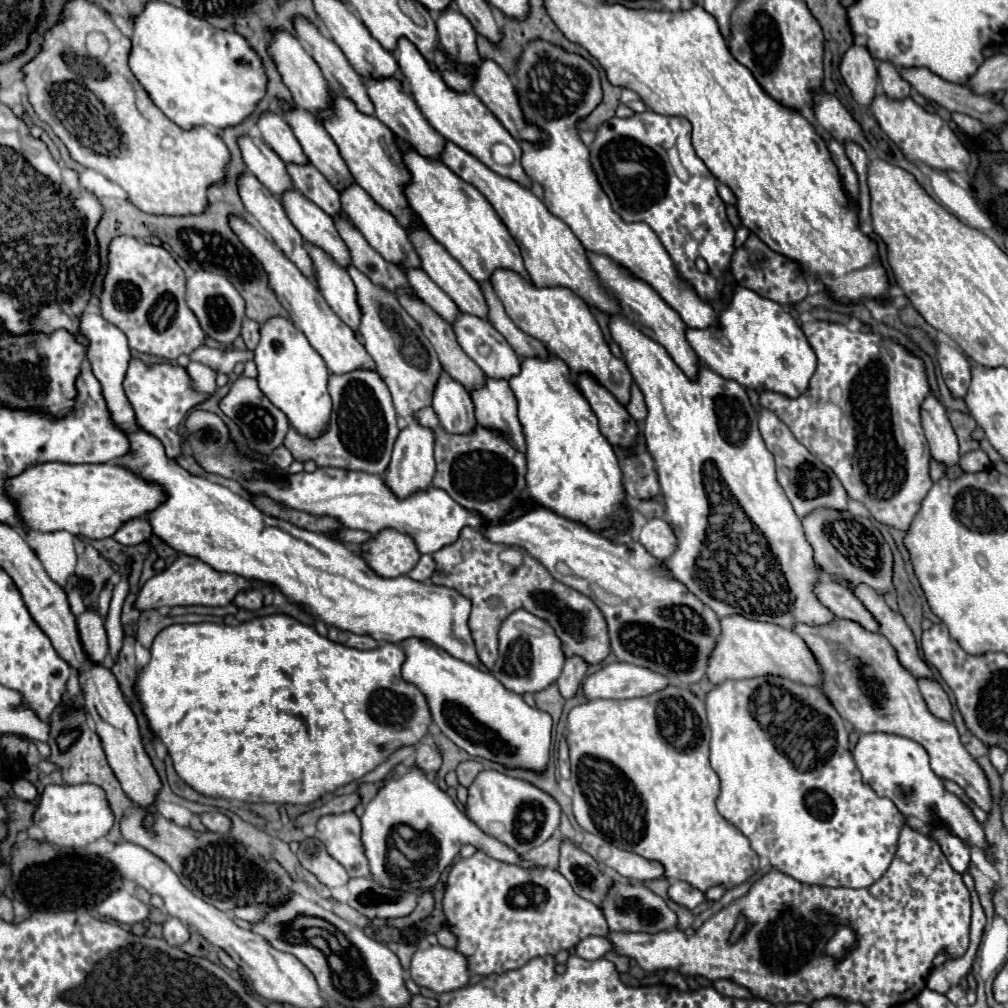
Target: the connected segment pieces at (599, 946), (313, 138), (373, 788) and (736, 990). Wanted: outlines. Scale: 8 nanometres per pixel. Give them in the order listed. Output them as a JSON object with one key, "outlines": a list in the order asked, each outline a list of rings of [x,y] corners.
{"outlines":[[[[590,936],[590,938],[582,940],[582,942],[576,946],[576,956],[584,958],[584,960],[598,960],[598,958],[602,958],[610,948],[612,948],[612,944],[608,942],[608,938]]],[[[296,108],[286,114],[286,120],[290,122],[290,128],[298,142],[304,148],[304,154],[312,164],[330,180],[330,184],[338,190],[338,184],[346,184],[346,180],[354,180],[352,172],[346,168],[346,162],[342,160],[338,146],[334,140],[330,140],[330,134],[318,124],[318,120]]],[[[384,780],[374,782],[374,784],[362,784],[360,790],[358,790],[360,798],[362,798],[362,804],[368,804],[378,794],[378,788],[382,788],[382,784],[384,784]]],[[[716,980],[716,982],[714,982],[714,988],[716,988],[720,994],[730,996],[730,998],[752,998],[752,994],[750,994],[746,988],[738,986],[736,982],[730,982],[730,980]]]]}

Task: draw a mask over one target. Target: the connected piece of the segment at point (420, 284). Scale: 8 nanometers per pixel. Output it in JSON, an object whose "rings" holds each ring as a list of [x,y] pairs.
{"rings":[[[408,270],[406,272],[408,282],[412,284],[414,292],[418,294],[418,298],[428,304],[430,308],[434,308],[434,312],[438,312],[438,316],[442,316],[442,320],[446,320],[450,324],[450,320],[454,320],[454,312],[458,312],[458,306],[450,300],[448,294],[444,294],[430,278],[424,270]]]}

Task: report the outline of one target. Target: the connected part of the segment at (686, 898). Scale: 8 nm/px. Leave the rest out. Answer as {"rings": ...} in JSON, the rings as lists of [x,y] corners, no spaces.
{"rings":[[[672,882],[668,888],[668,896],[672,902],[676,902],[688,910],[694,910],[698,904],[704,902],[704,892],[692,888],[686,882]]]}

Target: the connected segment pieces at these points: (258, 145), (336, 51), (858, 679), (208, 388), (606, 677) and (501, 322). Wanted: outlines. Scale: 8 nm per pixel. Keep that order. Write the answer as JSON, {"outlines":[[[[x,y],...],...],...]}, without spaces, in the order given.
{"outlines":[[[[258,136],[240,138],[238,144],[250,174],[254,174],[260,180],[260,184],[264,184],[274,196],[282,198],[288,190],[294,188],[290,174],[286,172],[286,164]]],[[[298,18],[294,26],[296,34],[312,46],[312,56],[318,62],[328,86],[338,88],[342,96],[350,96],[350,100],[354,100],[354,104],[358,104],[358,110],[366,112],[366,116],[374,116],[374,104],[366,100],[366,88],[362,88],[362,78],[354,72],[342,50],[332,40],[322,36],[316,24]]],[[[836,618],[828,626],[818,628],[798,624],[794,632],[808,644],[822,666],[826,678],[822,686],[824,694],[830,696],[832,706],[844,720],[852,724],[854,730],[888,732],[916,740],[930,754],[930,768],[936,776],[944,780],[954,780],[954,784],[962,784],[966,796],[970,796],[970,800],[978,808],[990,812],[992,796],[986,774],[982,772],[982,768],[978,768],[978,762],[962,746],[956,726],[930,714],[918,690],[918,680],[902,668],[894,648],[882,634],[868,632],[860,624],[842,618]]],[[[190,362],[186,366],[186,370],[188,370],[196,390],[206,392],[206,394],[212,394],[216,390],[216,372],[210,366],[200,364],[200,362]]],[[[612,662],[600,672],[592,674],[584,682],[584,694],[588,698],[642,698],[658,688],[668,688],[670,682],[648,668]]],[[[486,282],[486,284],[480,284],[482,286],[482,292],[486,296],[486,302],[488,302],[488,308],[490,308],[490,322],[494,324],[494,328],[506,338],[506,342],[514,348],[514,352],[522,358],[522,356],[546,356],[546,348],[542,346],[542,342],[534,340],[532,336],[524,334],[506,314],[502,302],[498,300],[494,288]]]]}

